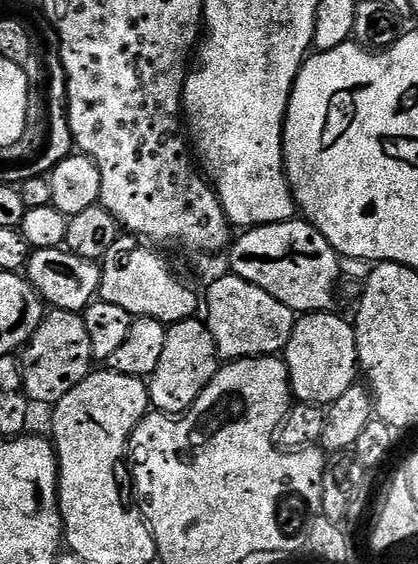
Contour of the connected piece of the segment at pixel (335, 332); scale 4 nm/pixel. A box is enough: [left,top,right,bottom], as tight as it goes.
[285,311,361,405]

